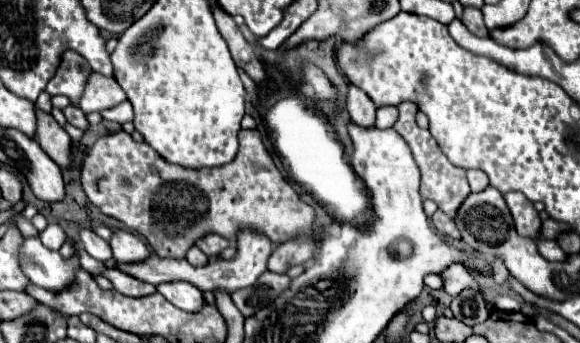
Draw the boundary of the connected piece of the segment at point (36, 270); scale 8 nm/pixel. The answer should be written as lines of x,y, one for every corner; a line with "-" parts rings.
26,239
20,249
20,261
24,275
38,287
52,293
60,293
76,283
76,271
80,271
80,259
76,255
64,259
60,251
50,251
40,239

